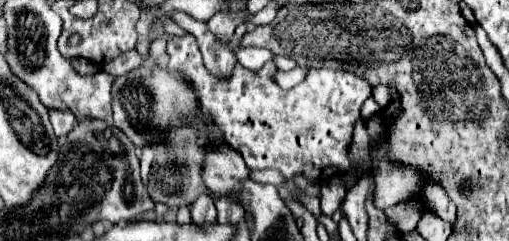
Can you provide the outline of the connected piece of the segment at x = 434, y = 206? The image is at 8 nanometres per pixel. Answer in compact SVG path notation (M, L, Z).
M428 180L425 184L423 196L428 203L429 210L441 219L455 224L455 218L457 218L455 204L446 196L445 190L440 185L432 184Z

